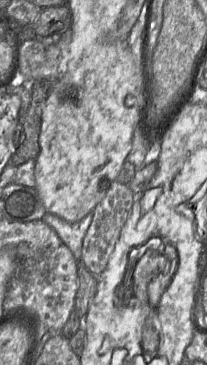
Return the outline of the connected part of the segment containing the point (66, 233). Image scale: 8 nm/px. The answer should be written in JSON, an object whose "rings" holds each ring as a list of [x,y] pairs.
{"rings":[[[93,211],[82,220],[70,223],[62,218],[46,212],[42,220],[55,230],[60,239],[71,250],[77,261],[81,260],[82,242],[92,222]]]}

